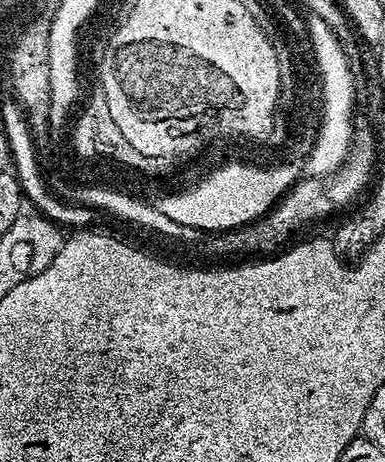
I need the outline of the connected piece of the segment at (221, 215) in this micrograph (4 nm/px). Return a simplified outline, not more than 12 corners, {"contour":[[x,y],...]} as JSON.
{"contour":[[224,162],[162,209],[204,233],[263,216],[295,184],[295,165]]}

